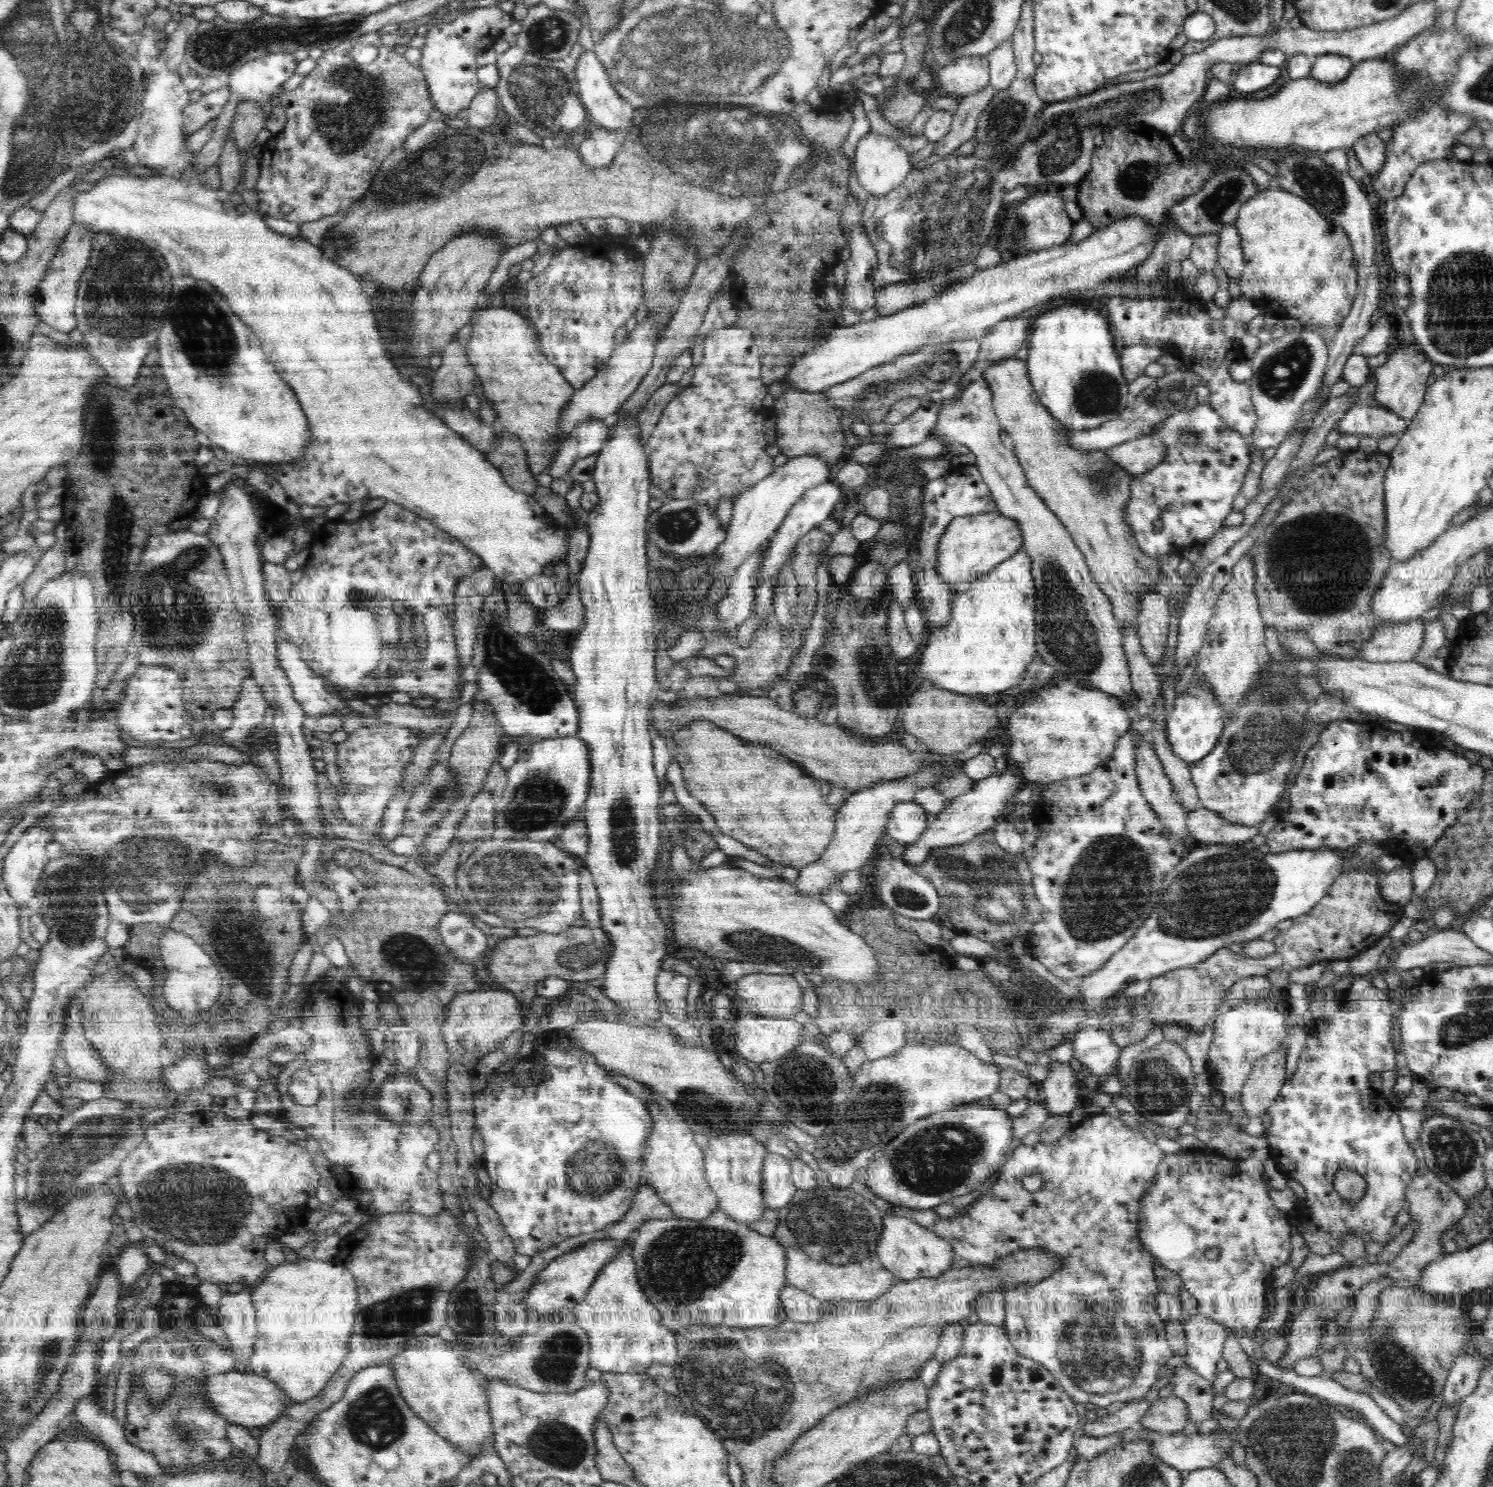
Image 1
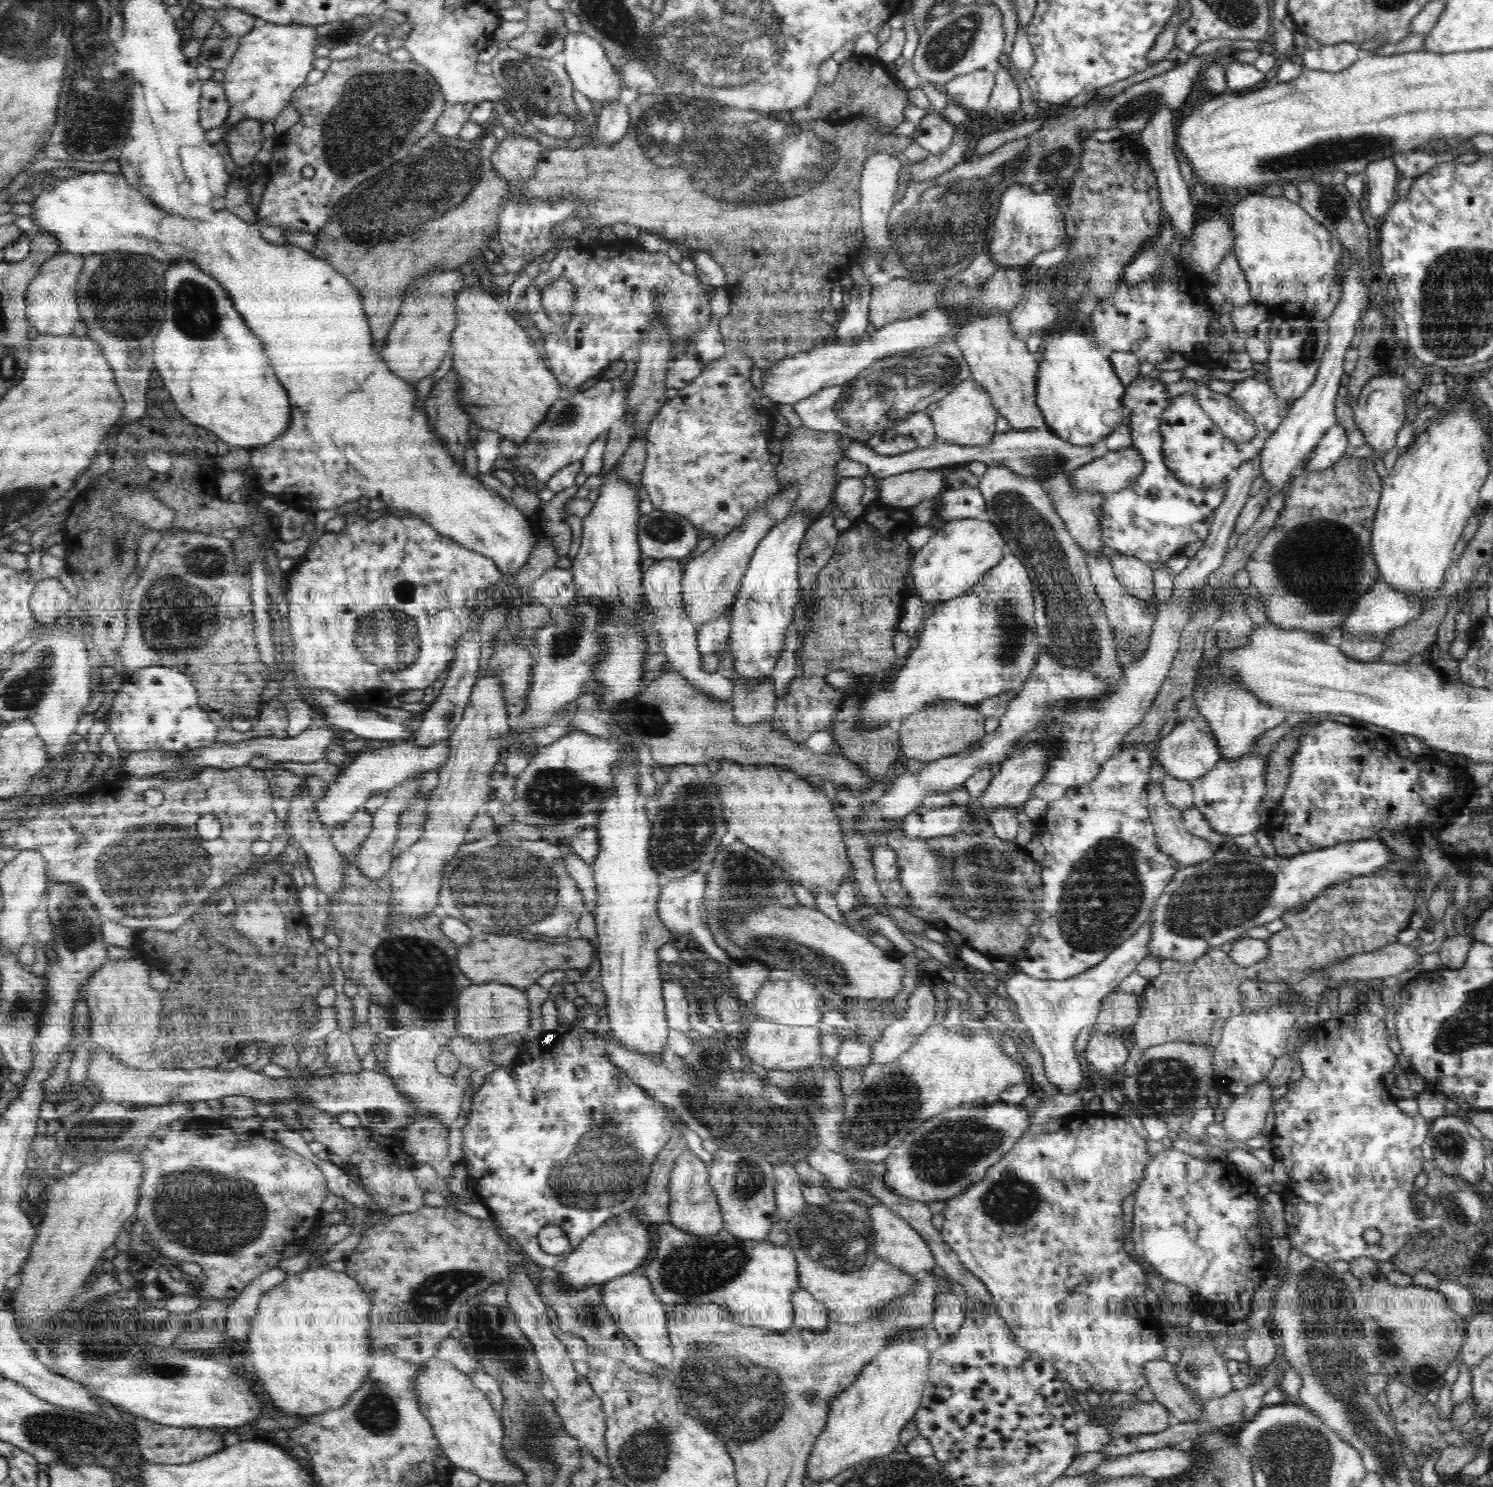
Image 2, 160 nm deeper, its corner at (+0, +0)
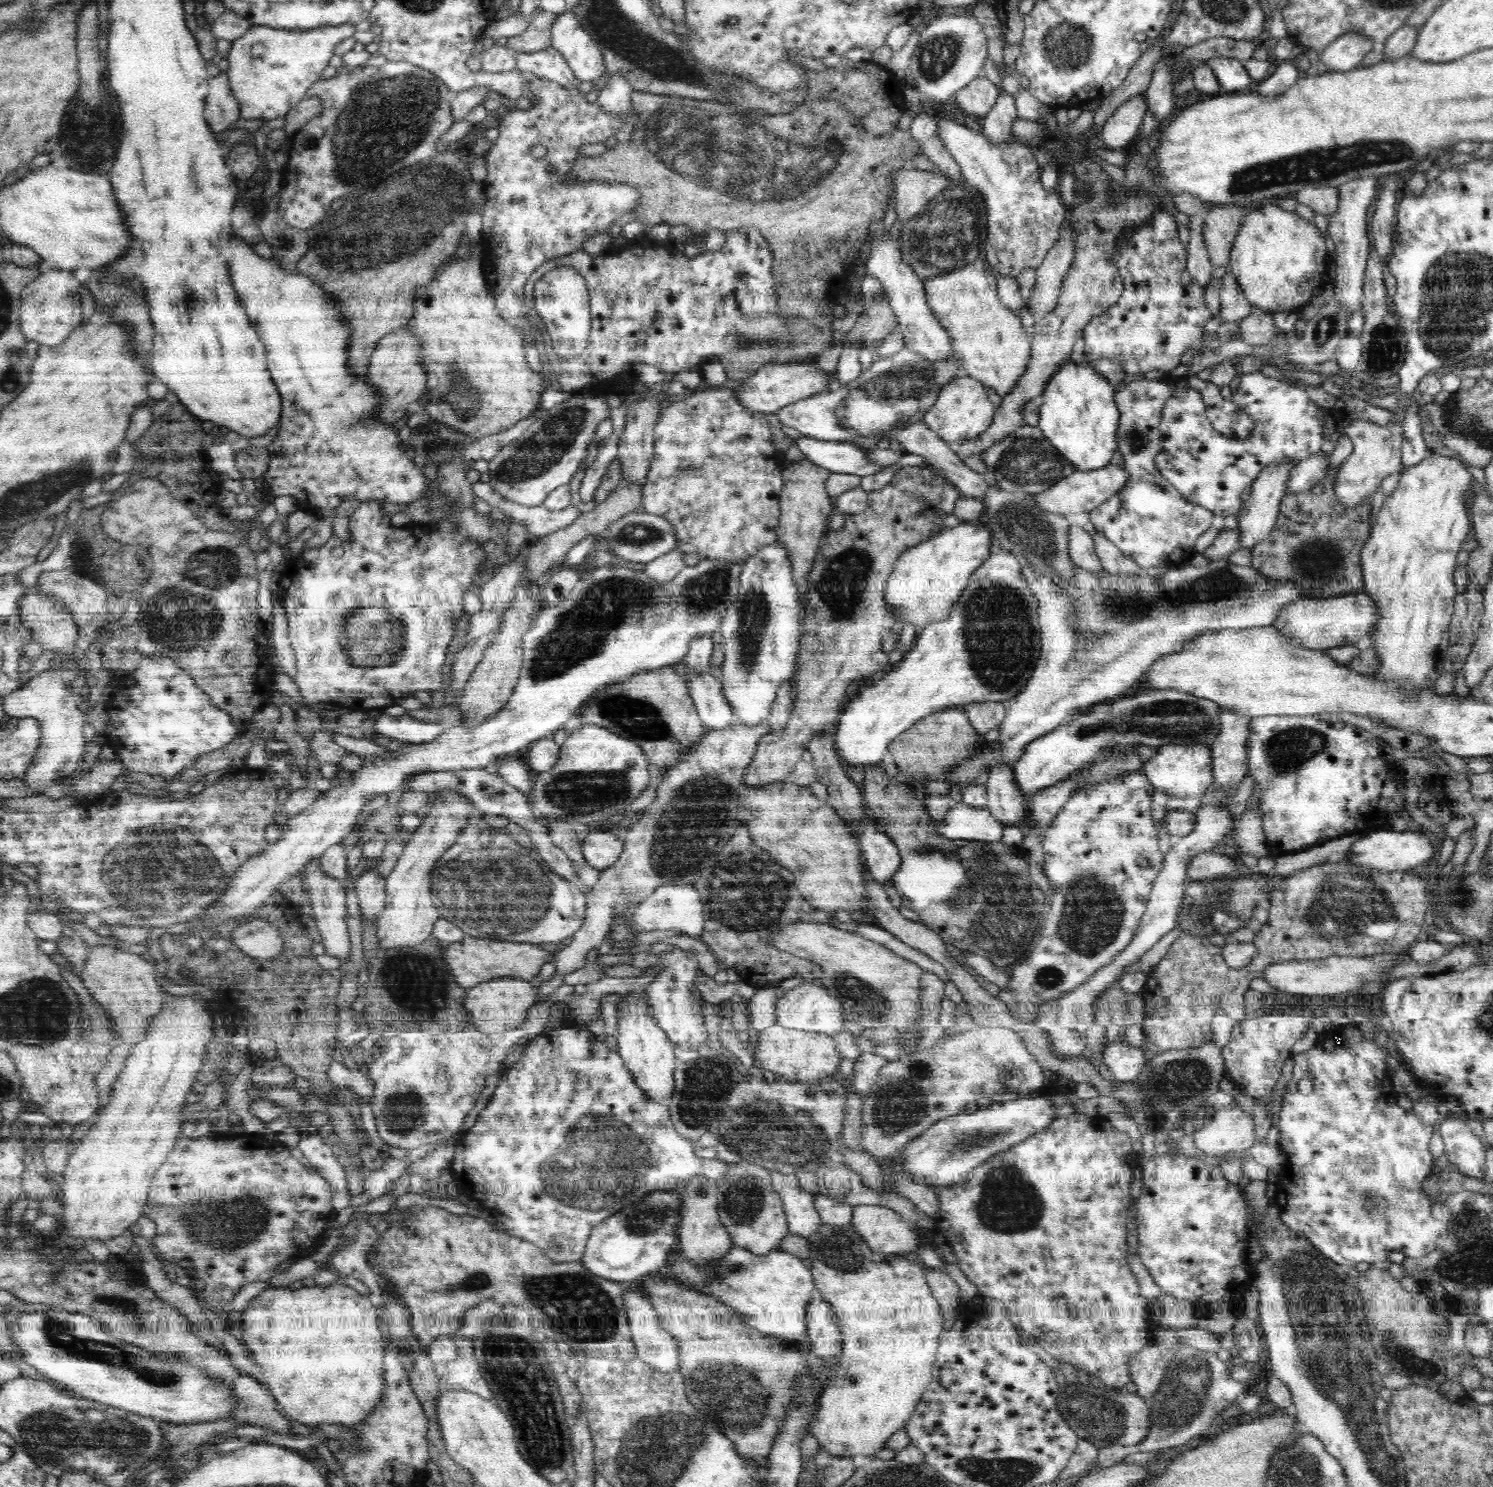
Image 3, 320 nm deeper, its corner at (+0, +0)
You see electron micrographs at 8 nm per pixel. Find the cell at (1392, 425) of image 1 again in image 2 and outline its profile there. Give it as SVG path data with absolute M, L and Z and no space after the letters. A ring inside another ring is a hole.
M1336 424L1331 427L1319 444L1311 451L1310 458L1306 460L1305 472L1324 471L1326 468L1332 467L1345 455L1348 444L1344 426Z

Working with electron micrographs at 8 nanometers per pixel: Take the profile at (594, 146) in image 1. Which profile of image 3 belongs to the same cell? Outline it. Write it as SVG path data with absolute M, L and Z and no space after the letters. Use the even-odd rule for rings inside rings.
M622 73L609 74L608 80L601 89L597 103L602 109L622 119L632 115L631 97L635 91Z

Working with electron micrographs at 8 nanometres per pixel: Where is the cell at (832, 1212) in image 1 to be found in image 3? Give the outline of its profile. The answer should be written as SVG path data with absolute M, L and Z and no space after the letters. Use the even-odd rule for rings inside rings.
M821 1223L818 1232L807 1240L811 1248L809 1266L816 1294L832 1305L842 1332L842 1355L837 1367L829 1374L830 1383L820 1396L810 1434L820 1442L820 1450L833 1456L872 1456L885 1448L888 1438L896 1431L905 1429L919 1406L923 1393L932 1381L932 1366L945 1320L928 1286L925 1267L916 1258L876 1255L854 1232L851 1223L844 1228Z

